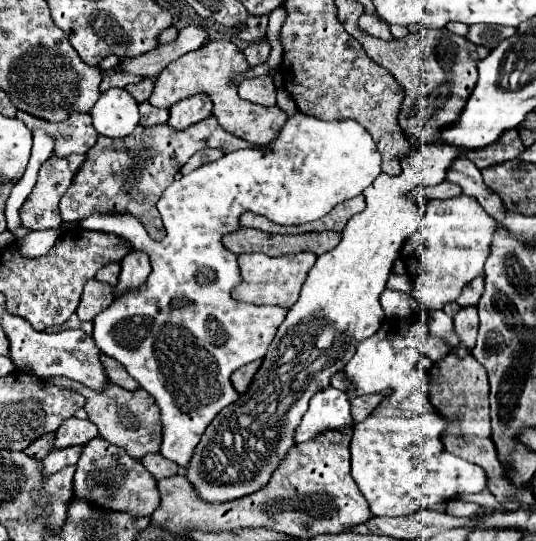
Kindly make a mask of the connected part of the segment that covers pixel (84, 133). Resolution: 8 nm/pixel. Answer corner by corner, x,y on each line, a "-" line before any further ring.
16,112
16,118
22,120
30,130
46,130
54,136
56,146
54,154
58,156
68,156
68,154
86,154
98,138
98,132
94,130
90,122
90,114
72,114
68,120
50,124
40,118
34,118
26,112

